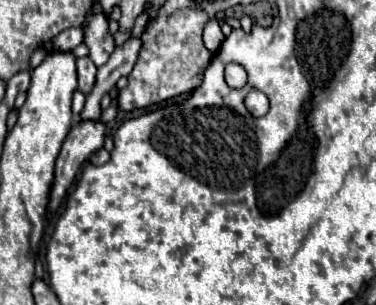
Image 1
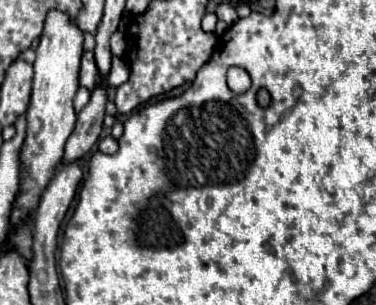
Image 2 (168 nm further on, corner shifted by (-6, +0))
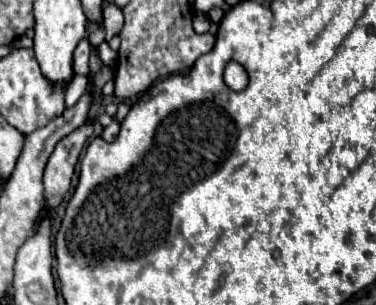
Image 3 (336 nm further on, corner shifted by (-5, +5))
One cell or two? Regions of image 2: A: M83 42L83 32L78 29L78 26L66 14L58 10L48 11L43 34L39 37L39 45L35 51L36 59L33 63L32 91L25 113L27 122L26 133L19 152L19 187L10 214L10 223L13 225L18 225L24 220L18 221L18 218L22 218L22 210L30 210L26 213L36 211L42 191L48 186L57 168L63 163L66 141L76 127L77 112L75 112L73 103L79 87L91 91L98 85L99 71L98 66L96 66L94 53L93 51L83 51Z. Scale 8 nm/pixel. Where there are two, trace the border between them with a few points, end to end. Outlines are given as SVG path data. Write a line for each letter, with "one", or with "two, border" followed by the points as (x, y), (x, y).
A: two, border (83, 51), (78, 70), (79, 86)

